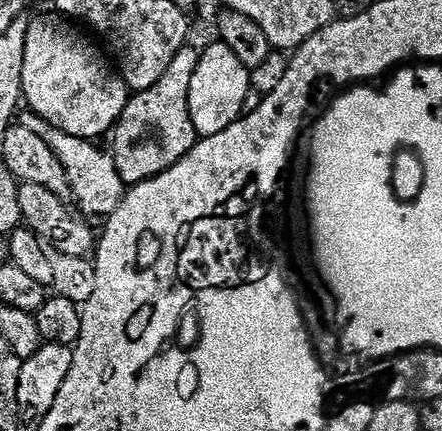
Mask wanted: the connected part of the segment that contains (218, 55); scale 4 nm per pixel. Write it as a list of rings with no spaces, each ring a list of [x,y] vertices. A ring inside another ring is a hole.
[[[220,39],[214,40],[214,45],[209,45],[204,50],[200,50],[195,75],[191,75],[191,87],[189,88],[189,114],[193,120],[193,126],[197,132],[198,138],[219,135],[231,123],[235,123],[237,118],[243,114],[243,103],[247,95],[251,92],[251,73],[246,69],[243,63],[239,63],[239,55],[231,51]]]

